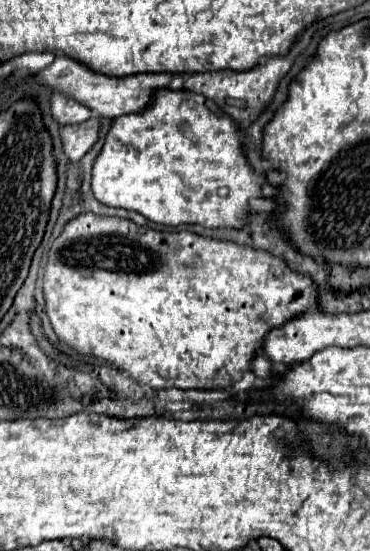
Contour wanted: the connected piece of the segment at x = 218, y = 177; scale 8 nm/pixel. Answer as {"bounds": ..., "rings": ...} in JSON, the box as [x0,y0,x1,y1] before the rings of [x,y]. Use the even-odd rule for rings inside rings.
{"bounds":[91,91,263,227],"rings":[[[153,91],[151,103],[139,111],[117,117],[105,135],[101,153],[91,171],[91,189],[95,199],[109,207],[137,211],[153,223],[177,225],[203,225],[215,227],[243,227],[247,219],[247,201],[261,197],[263,177],[259,177],[241,155],[241,139],[237,125],[219,107],[197,95],[197,105],[187,91]]]}

